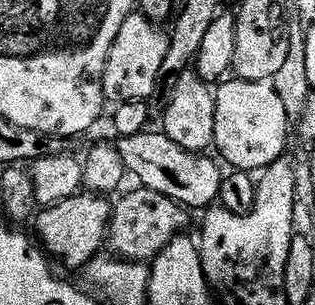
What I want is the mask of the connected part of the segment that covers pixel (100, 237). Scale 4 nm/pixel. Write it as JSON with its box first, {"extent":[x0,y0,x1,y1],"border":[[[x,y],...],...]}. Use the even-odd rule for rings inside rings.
{"extent":[35,192,114,268],"border":[[[81,192],[73,198],[63,198],[58,205],[41,209],[35,215],[35,237],[49,255],[57,254],[58,257],[65,258],[70,265],[82,268],[91,258],[97,257],[103,251],[100,249],[105,249],[108,225],[112,222],[114,209],[113,203],[108,201],[107,197],[91,192]]]}

